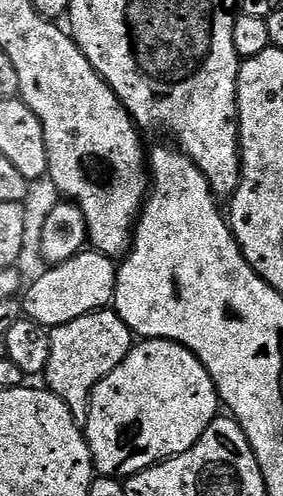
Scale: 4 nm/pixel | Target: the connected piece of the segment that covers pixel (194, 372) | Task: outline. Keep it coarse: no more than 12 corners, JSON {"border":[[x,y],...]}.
{"border":[[140,339],[91,395],[94,471],[185,454],[220,412],[176,340]]}

